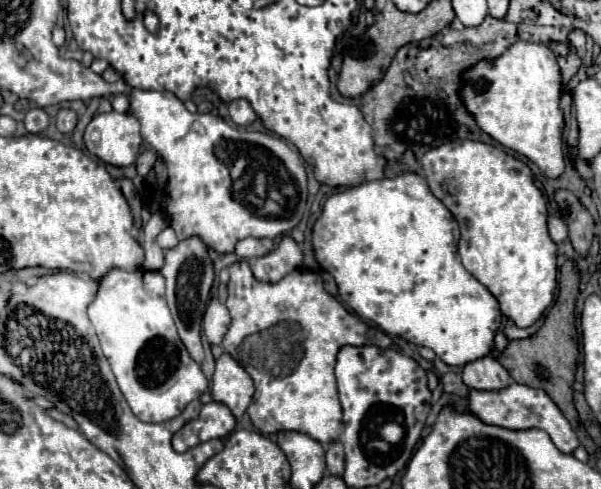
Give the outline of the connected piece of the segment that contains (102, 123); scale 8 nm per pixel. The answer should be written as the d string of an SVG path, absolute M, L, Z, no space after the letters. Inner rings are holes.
M108 112L92 118L84 132L86 150L112 166L132 166L138 158L140 124L130 114Z

